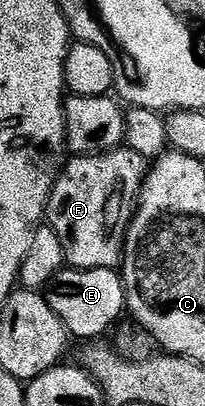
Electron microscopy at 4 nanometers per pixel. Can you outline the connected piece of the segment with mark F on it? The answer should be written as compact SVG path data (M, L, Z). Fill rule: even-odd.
M129 146L115 148L113 152L102 152L99 156L71 155L69 159L67 159L62 173L58 175L58 181L54 184L54 188L50 192L50 201L48 201L46 204L45 219L48 221L48 227L50 227L52 230L56 230L56 238L60 238L60 246L64 246L64 254L66 255L66 262L69 267L92 270L93 268L117 269L119 265L121 265L124 255L123 249L121 247L110 248L110 235L112 235L114 232L114 236L116 239L118 239L118 242L125 241L128 218L133 217L134 215L138 193L141 189L142 181L146 179L147 171L148 161L140 154L136 154L136 150L132 150L129 148Z

